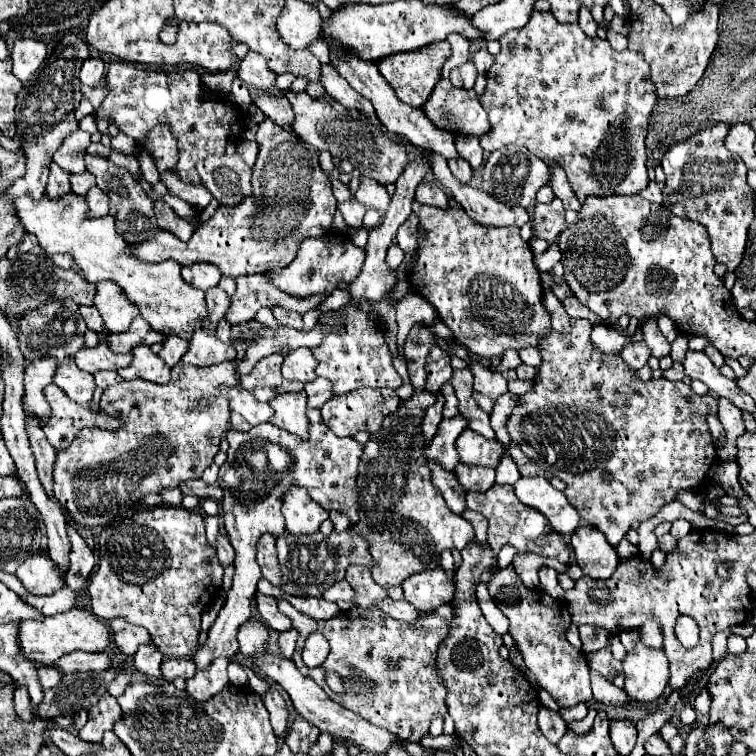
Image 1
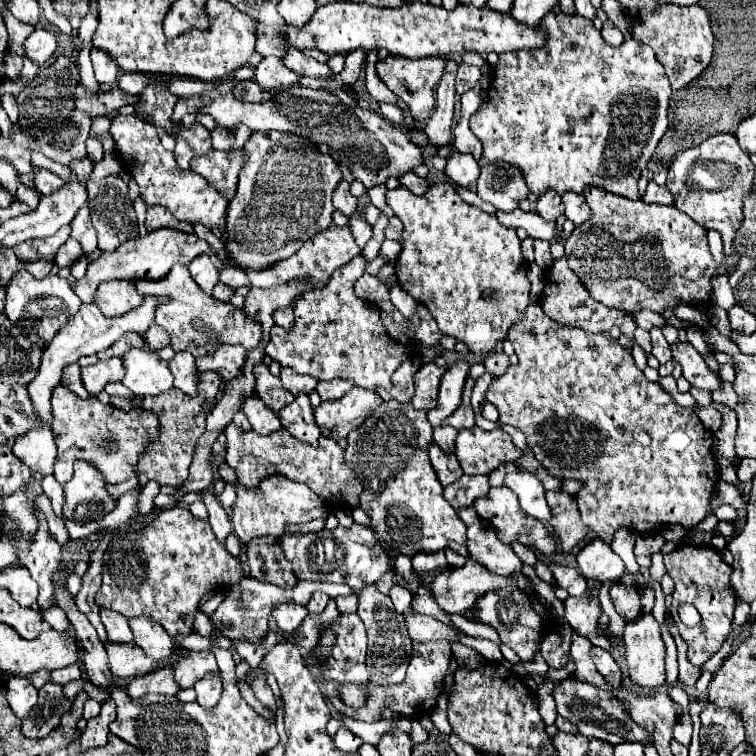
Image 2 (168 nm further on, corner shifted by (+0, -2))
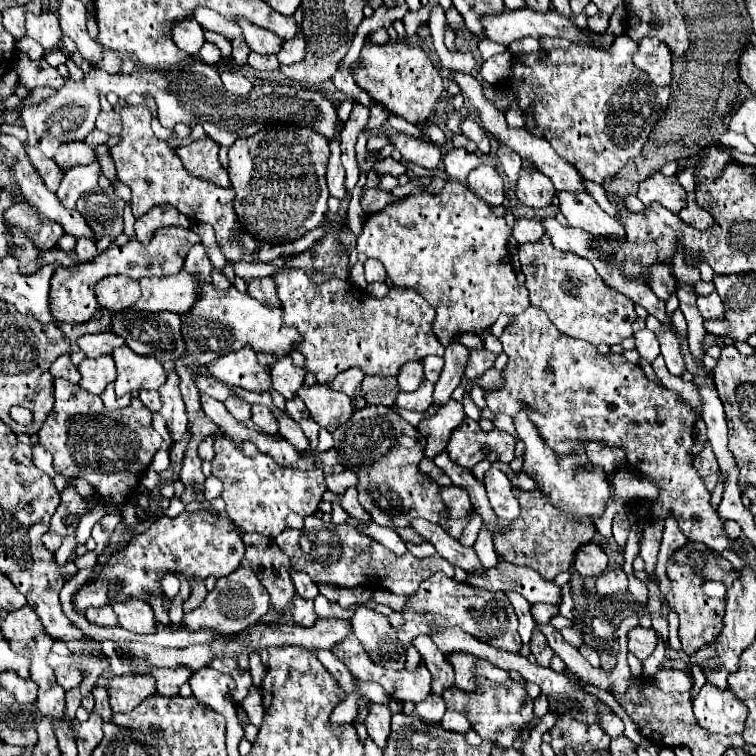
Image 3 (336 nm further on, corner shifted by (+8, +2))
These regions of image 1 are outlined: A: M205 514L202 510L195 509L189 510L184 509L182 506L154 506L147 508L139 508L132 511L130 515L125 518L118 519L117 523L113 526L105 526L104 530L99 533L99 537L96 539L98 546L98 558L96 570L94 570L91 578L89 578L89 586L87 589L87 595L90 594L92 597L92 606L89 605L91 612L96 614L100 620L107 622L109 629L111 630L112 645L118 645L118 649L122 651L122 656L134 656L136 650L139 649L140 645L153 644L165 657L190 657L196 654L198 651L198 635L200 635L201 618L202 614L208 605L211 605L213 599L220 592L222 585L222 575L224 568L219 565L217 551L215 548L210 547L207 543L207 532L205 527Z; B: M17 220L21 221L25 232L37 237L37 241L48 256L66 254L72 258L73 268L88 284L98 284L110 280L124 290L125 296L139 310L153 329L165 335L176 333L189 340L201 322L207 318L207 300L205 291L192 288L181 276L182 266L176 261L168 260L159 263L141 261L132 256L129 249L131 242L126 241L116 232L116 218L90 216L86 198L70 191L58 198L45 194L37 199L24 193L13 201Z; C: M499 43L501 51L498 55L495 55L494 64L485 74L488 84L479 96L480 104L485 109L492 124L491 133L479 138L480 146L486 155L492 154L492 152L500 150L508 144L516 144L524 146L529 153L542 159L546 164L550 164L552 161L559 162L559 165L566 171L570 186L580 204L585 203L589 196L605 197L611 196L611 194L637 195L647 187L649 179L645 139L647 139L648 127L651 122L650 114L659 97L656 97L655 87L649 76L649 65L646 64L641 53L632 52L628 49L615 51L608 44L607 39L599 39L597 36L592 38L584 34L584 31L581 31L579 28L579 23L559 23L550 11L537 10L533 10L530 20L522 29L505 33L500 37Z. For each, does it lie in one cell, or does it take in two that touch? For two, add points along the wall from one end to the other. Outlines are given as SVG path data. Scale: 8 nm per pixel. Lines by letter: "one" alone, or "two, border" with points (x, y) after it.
A: two, border (106, 621), (116, 617), (123, 617), (133, 624), (143, 626), (151, 636), (153, 643)
B: one
C: one

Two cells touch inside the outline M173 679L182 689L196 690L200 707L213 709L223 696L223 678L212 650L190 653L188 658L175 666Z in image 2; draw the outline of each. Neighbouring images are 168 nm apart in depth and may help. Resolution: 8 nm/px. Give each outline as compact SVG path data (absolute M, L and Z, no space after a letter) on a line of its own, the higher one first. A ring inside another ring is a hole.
M212 650L190 653L173 671L173 679L176 680L177 686L180 686L180 690L194 687L205 675L220 676Z
M205 675L193 687L196 690L196 702L200 707L213 709L223 696L223 678L221 676Z

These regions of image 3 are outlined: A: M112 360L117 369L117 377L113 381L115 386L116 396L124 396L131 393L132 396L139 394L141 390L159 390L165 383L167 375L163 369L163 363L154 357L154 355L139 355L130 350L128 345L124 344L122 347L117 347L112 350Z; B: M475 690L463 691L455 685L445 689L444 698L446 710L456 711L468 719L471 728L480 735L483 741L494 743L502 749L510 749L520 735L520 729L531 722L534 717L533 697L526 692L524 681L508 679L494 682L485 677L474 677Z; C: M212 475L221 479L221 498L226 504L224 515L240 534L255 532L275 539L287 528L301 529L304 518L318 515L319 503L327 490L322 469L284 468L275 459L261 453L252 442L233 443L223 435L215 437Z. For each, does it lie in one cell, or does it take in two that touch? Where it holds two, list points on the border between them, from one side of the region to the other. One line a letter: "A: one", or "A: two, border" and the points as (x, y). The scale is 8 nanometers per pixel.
A: one
B: one
C: one

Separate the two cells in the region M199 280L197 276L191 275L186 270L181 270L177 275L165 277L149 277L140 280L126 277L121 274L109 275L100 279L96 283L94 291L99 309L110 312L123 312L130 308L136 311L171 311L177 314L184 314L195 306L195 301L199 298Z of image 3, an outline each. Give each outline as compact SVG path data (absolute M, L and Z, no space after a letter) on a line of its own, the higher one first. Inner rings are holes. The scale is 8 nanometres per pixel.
M186 270L177 275L149 277L139 280L141 297L131 310L136 311L171 311L184 314L195 306L199 298L199 280Z
M121 274L100 279L94 287L99 309L123 312L141 297L139 280Z

